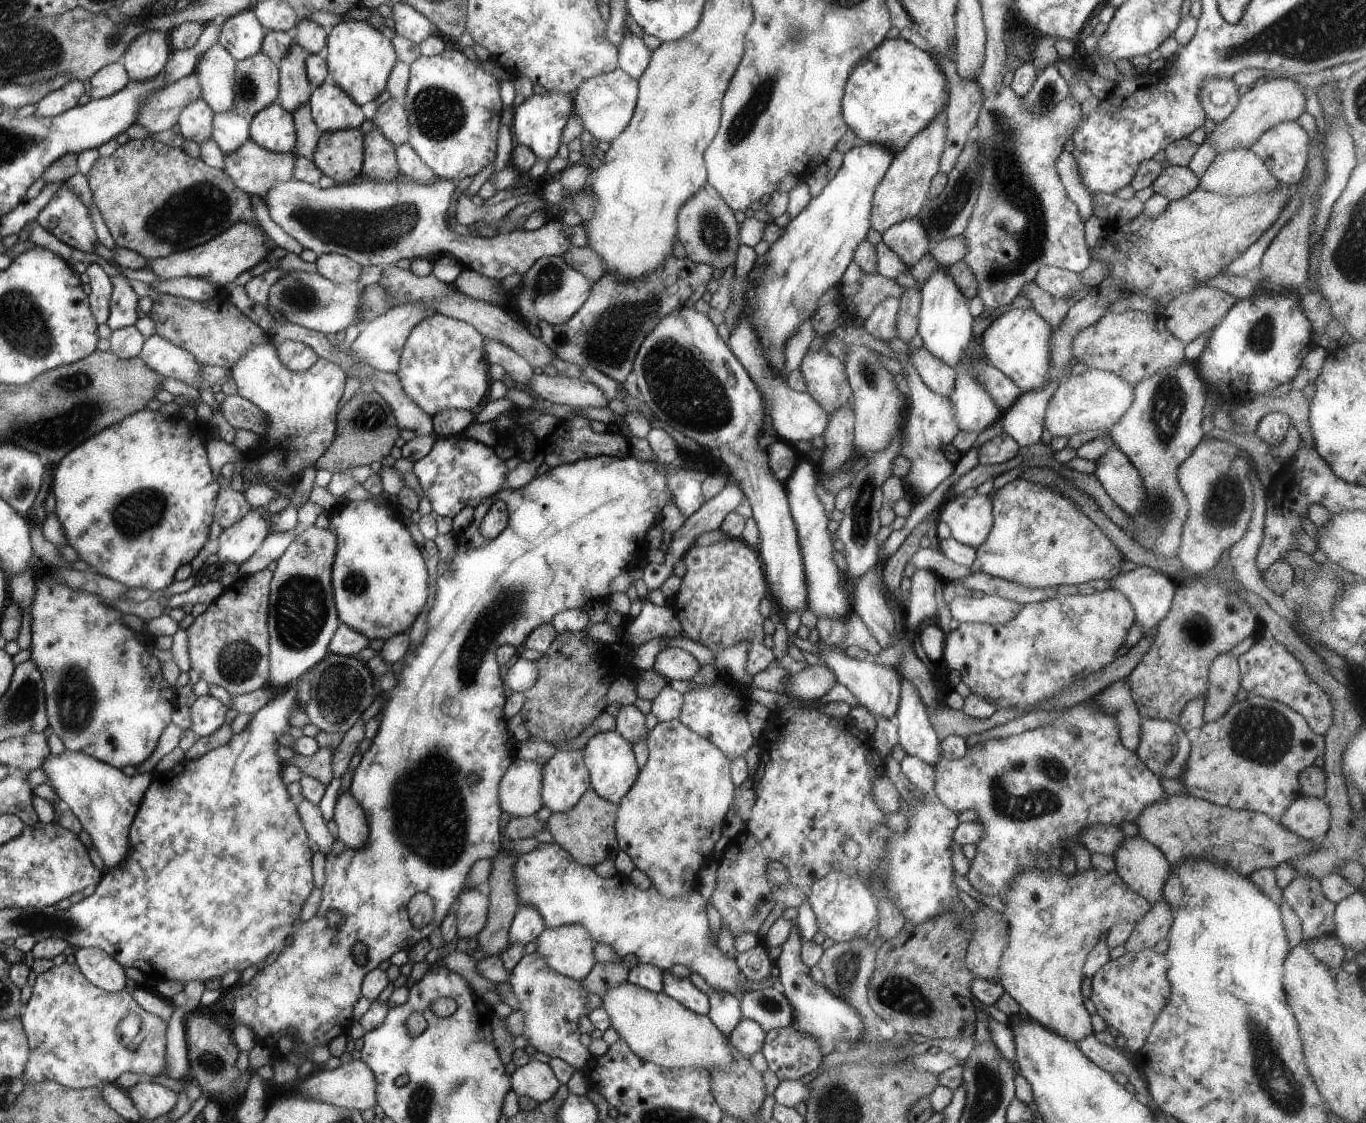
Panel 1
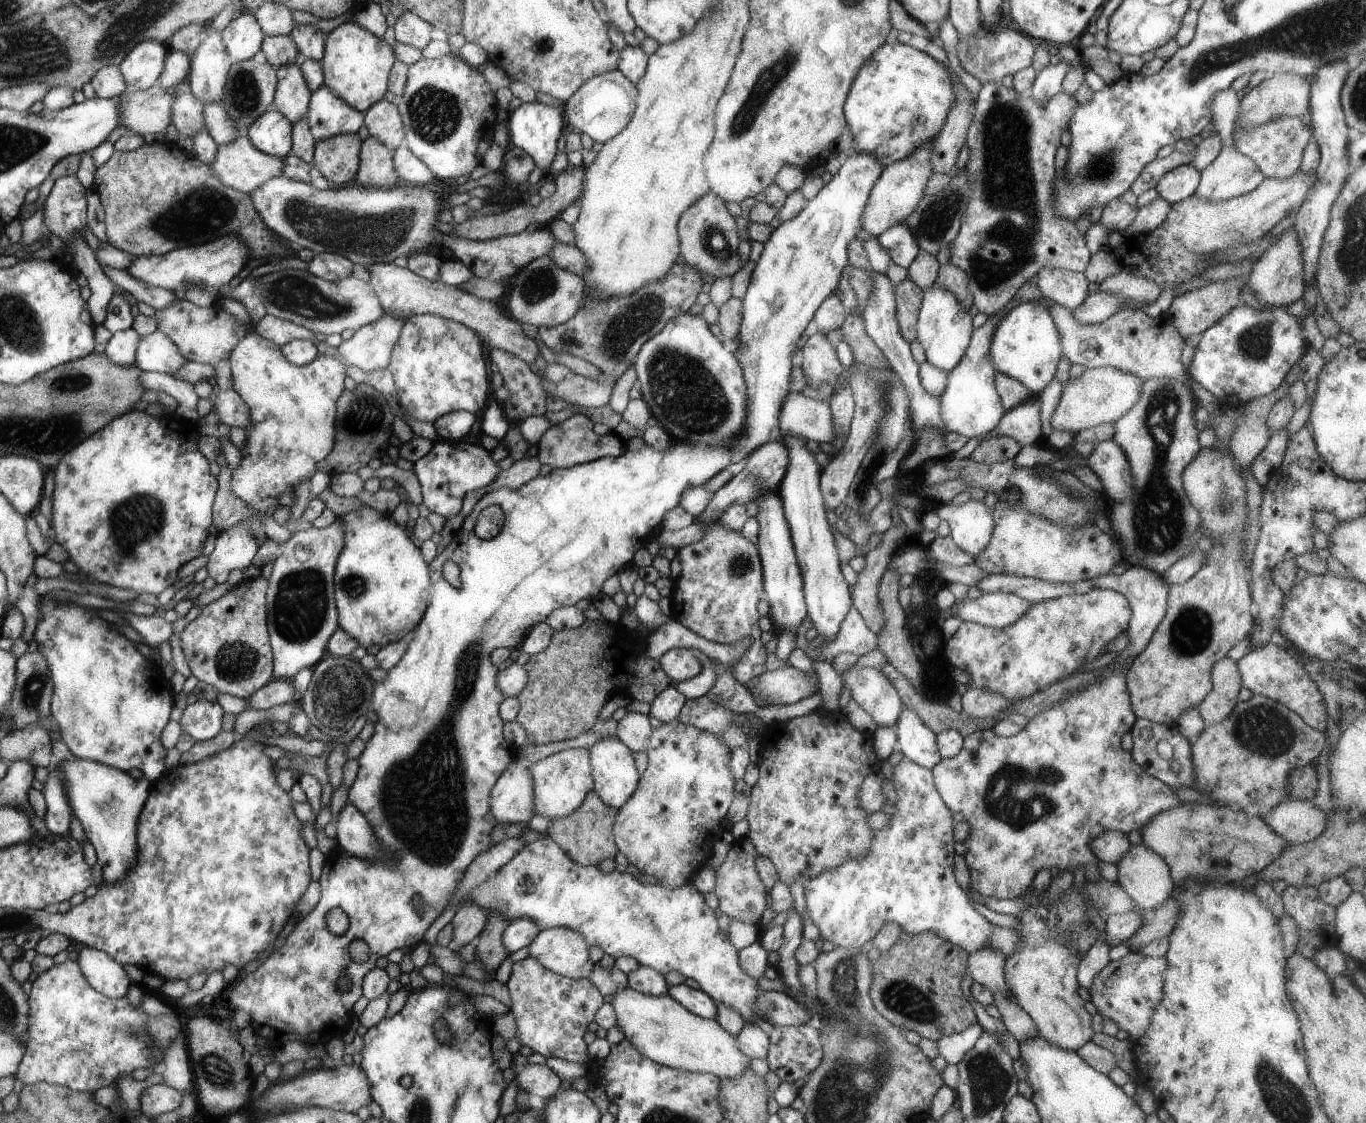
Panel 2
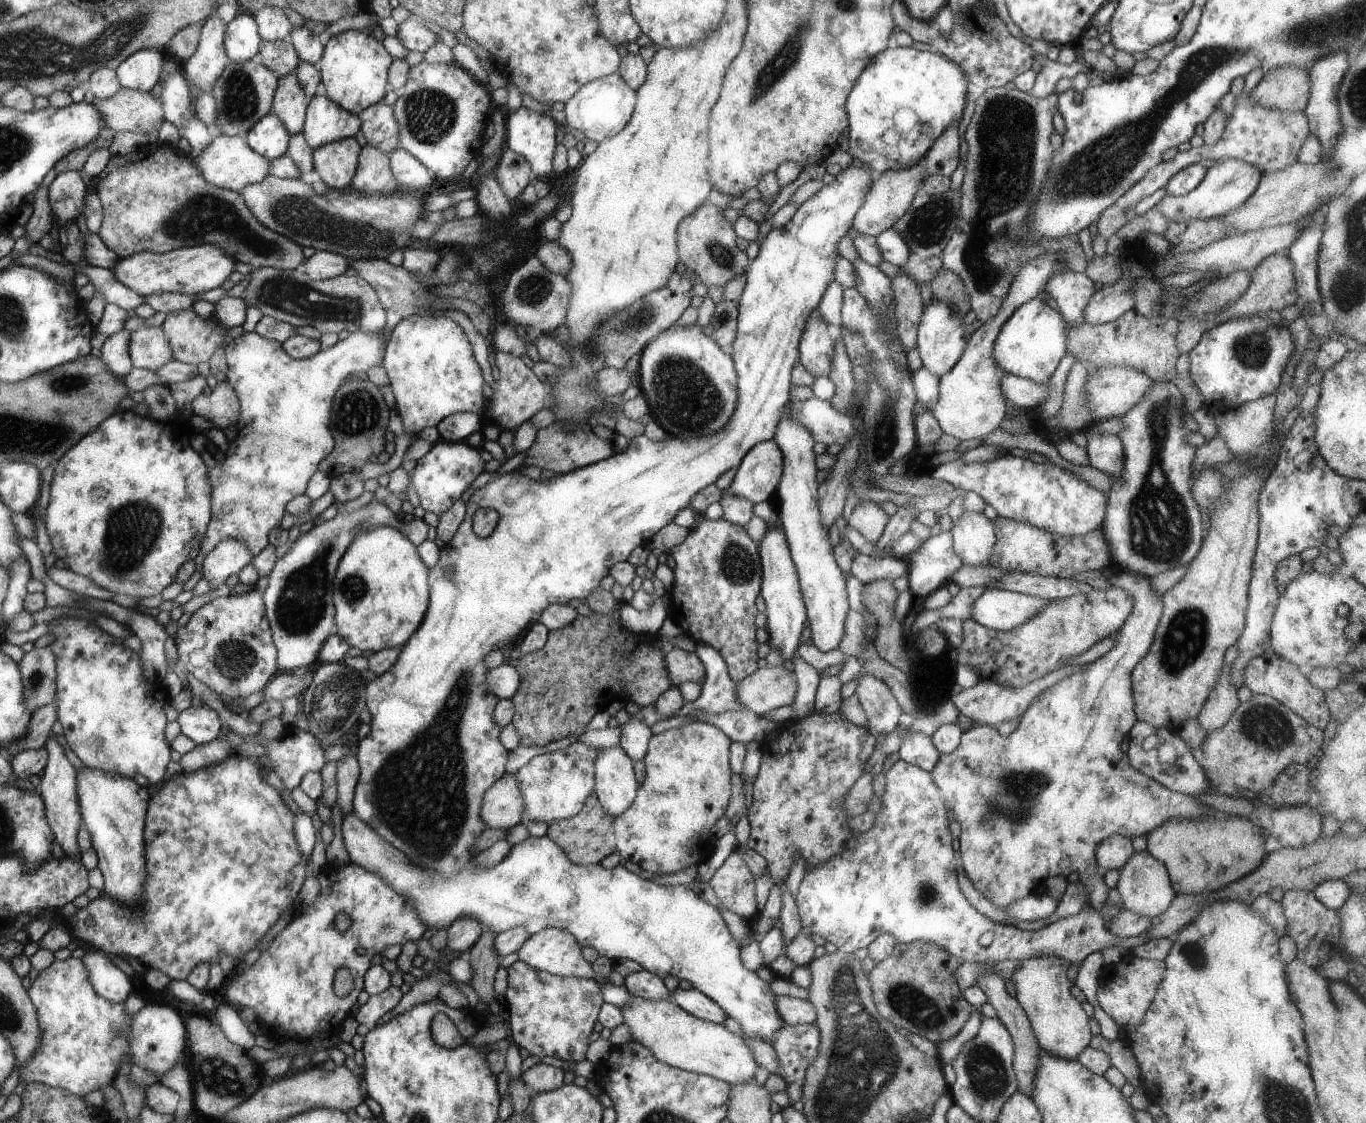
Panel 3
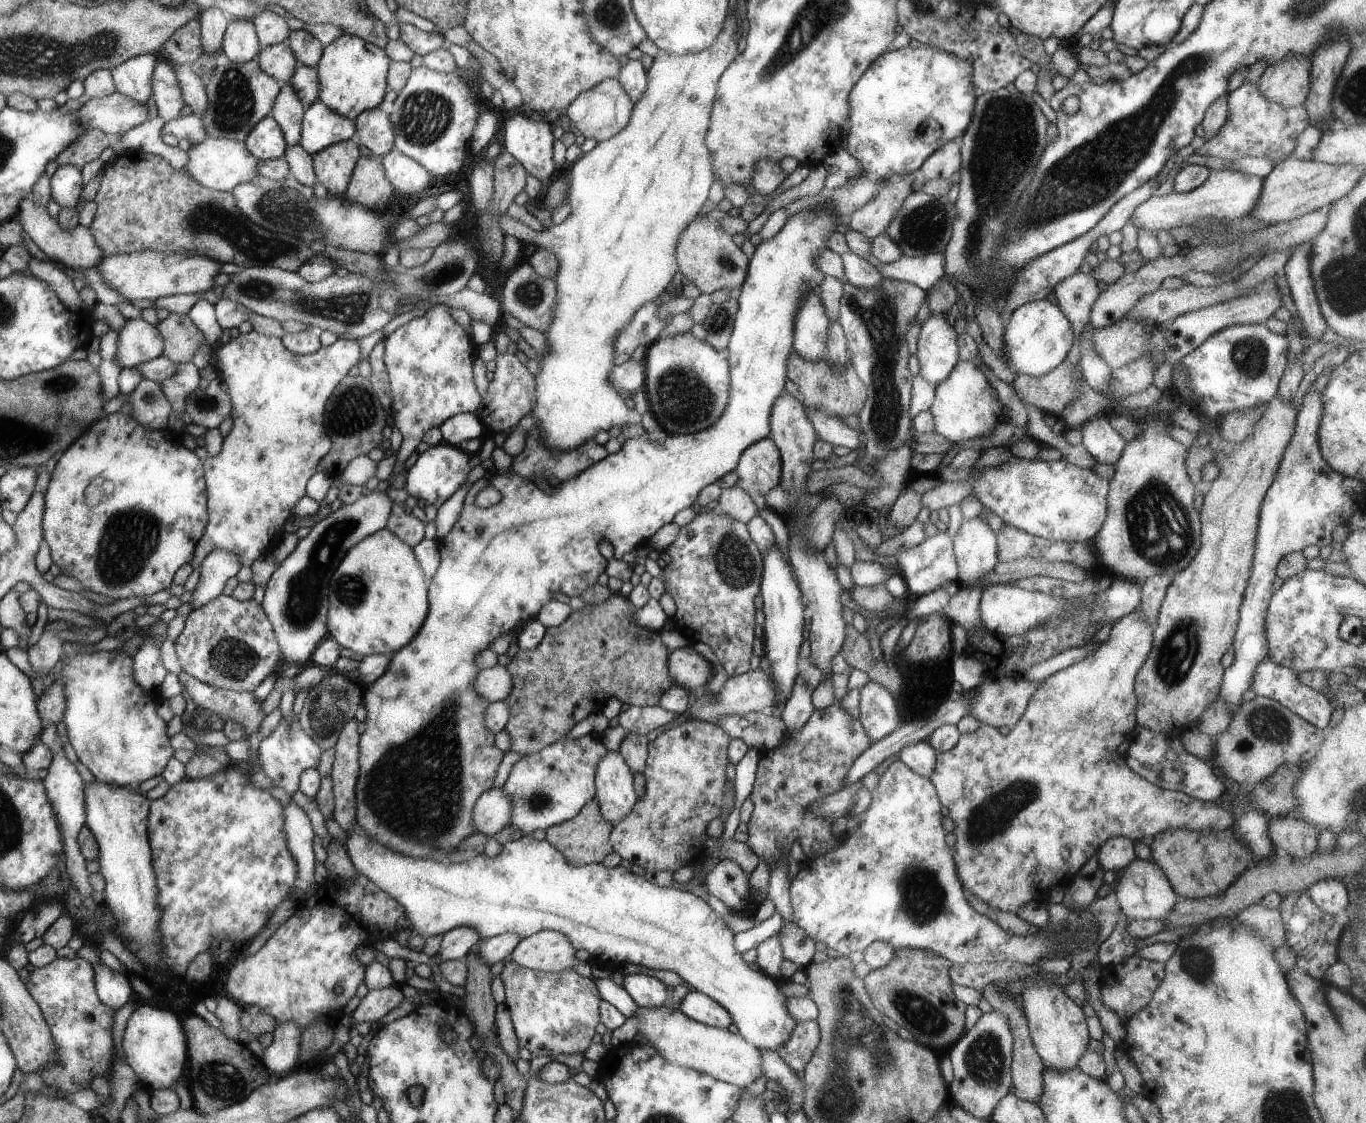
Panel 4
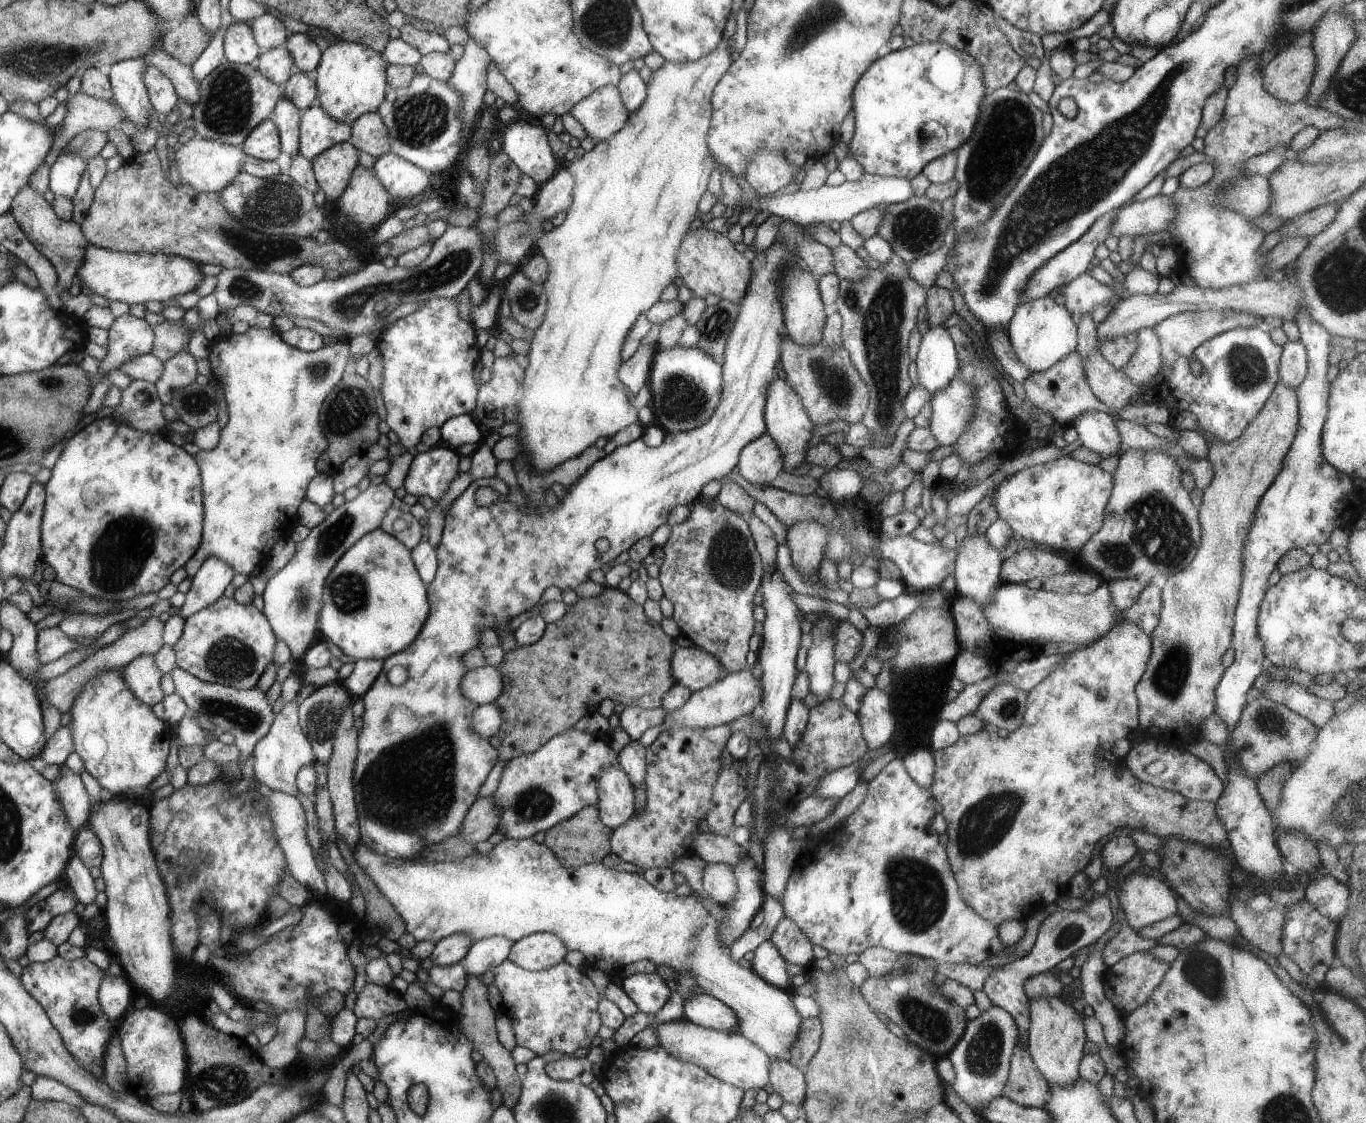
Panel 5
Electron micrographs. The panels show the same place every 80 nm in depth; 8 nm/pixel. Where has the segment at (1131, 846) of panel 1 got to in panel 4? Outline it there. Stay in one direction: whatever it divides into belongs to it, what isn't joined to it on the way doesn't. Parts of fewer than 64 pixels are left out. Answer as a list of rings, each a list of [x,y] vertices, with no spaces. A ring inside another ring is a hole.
[[[1138,857],[1123,868],[1112,889],[1118,898],[1122,913],[1128,919],[1163,919],[1180,899],[1158,863]]]

